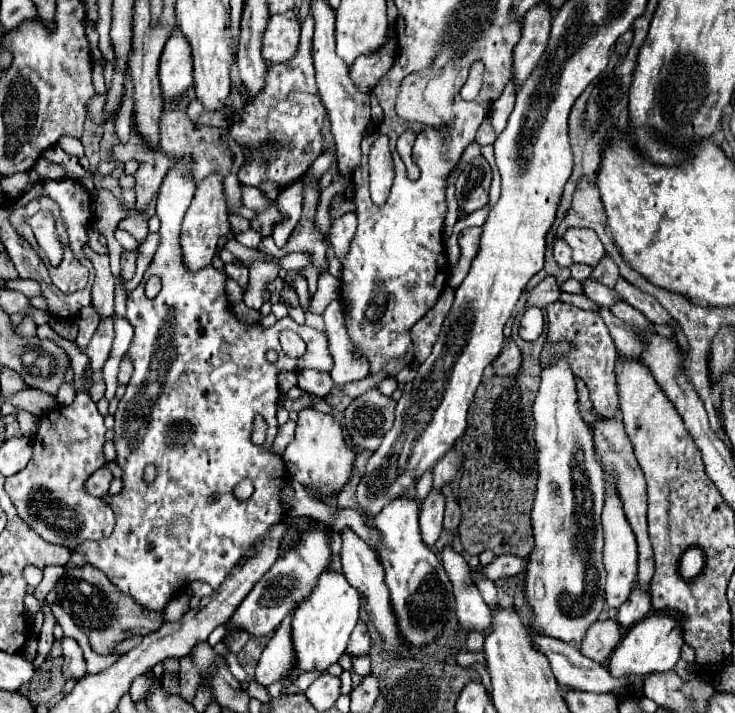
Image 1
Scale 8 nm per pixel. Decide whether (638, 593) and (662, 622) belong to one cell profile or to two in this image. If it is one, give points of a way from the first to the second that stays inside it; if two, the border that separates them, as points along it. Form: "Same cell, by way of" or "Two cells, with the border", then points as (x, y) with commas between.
Two cells, with the border (624, 630), (631, 628), (634, 624), (636, 624), (636, 622), (643, 620), (644, 618), (646, 618), (646, 616), (649, 616), (653, 611)

